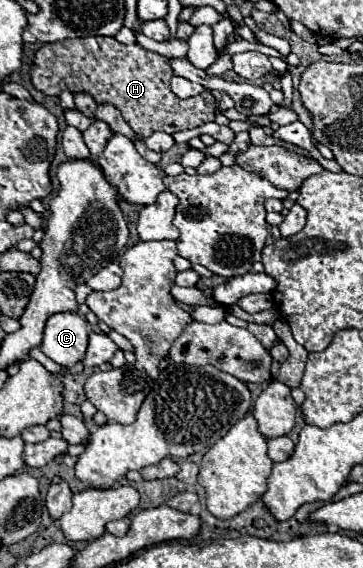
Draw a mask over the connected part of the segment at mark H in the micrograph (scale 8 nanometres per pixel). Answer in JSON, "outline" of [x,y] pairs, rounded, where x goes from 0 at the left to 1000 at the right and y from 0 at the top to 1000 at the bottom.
{"outline":[[[229,65],[129,76],[96,93],[85,121],[96,157],[129,167],[163,167],[179,157],[196,164],[240,160],[267,181],[317,185],[355,224],[394,245],[427,231],[488,234],[592,210],[598,181],[581,164],[570,174],[493,174],[466,153],[471,136],[477,121],[460,100],[383,79],[339,79],[317,65]]]}

